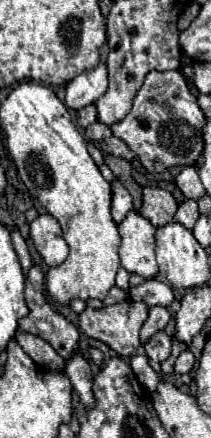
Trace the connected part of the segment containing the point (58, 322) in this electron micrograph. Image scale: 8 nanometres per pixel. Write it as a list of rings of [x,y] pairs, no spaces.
[[[33,264],[29,268],[27,282],[25,282],[25,302],[27,302],[31,312],[29,312],[29,316],[25,316],[19,322],[19,332],[27,332],[27,334],[33,334],[33,336],[39,336],[39,338],[47,340],[55,348],[55,352],[61,358],[67,360],[75,350],[75,344],[79,340],[79,330],[63,314],[59,314],[53,304],[47,302],[47,298],[45,298],[45,272],[43,272],[43,268],[39,264]]]

